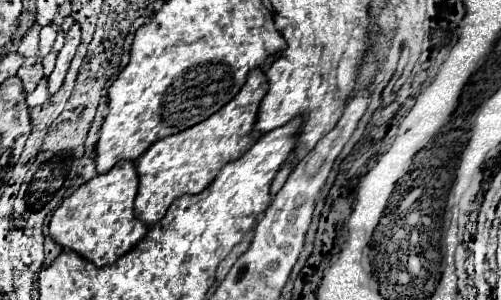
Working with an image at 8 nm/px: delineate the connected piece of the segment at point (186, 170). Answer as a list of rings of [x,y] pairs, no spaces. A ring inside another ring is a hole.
[[[252,69],[242,91],[216,115],[208,117],[200,125],[156,141],[136,163],[140,175],[140,187],[134,203],[136,217],[146,225],[156,225],[166,215],[166,209],[168,205],[172,205],[174,199],[182,195],[202,193],[202,189],[210,187],[210,181],[214,181],[222,165],[242,157],[260,139],[260,133],[254,131],[254,123],[260,101],[266,93],[266,75],[262,73],[262,69]]]

